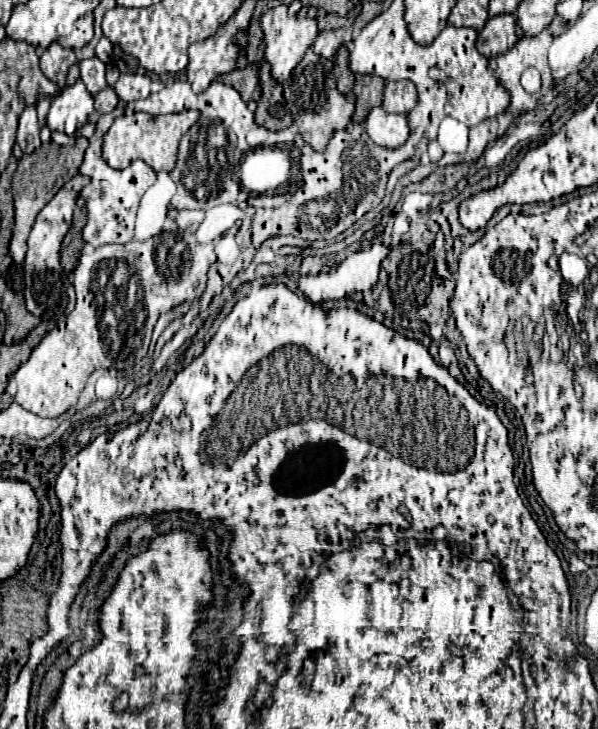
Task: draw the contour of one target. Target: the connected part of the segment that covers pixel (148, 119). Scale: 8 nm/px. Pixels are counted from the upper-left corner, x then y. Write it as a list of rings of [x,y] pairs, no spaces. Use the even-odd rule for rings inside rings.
[[[185,110],[179,114],[151,116],[145,112],[127,112],[113,122],[103,142],[103,158],[111,168],[127,168],[133,160],[143,160],[155,172],[171,172],[177,162],[177,146],[181,136],[199,120],[199,110]]]

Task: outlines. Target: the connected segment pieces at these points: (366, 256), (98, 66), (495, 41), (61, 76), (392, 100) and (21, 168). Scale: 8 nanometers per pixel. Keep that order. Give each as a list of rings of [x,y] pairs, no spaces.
[[[375,244],[371,246],[369,250],[359,250],[359,252],[353,252],[349,254],[343,264],[339,264],[335,270],[327,272],[327,274],[317,274],[317,276],[299,276],[297,278],[297,286],[299,290],[311,298],[311,302],[325,302],[325,300],[339,300],[341,296],[349,296],[353,292],[365,292],[369,290],[375,282],[377,282],[377,276],[379,276],[379,264],[381,260],[389,254],[389,246],[383,246],[383,244]]]
[[[99,58],[81,60],[79,62],[79,72],[81,72],[81,82],[87,86],[91,96],[97,96],[103,88],[107,88],[105,64]]]
[[[501,14],[491,18],[485,28],[479,32],[477,50],[487,56],[495,58],[507,50],[511,50],[517,42],[517,20],[515,14]]]
[[[53,42],[41,56],[41,72],[62,89],[66,86],[69,66],[75,62],[77,58],[73,50],[67,50],[61,44]]]
[[[411,80],[387,82],[383,108],[397,114],[409,114],[417,104],[417,88]]]
[[[79,138],[75,142],[75,146],[71,148],[59,148],[59,156],[55,156],[55,164],[53,164],[53,154],[49,154],[49,146],[43,146],[33,152],[33,154],[25,154],[21,160],[19,160],[19,166],[17,166],[17,172],[13,176],[13,198],[15,198],[15,228],[13,228],[13,238],[11,238],[11,244],[9,244],[9,252],[11,252],[11,258],[17,262],[17,264],[23,264],[25,260],[25,252],[27,252],[27,236],[31,232],[31,226],[37,218],[37,214],[41,212],[41,208],[57,194],[57,190],[67,182],[71,180],[73,176],[77,176],[79,172],[79,166],[81,166],[81,160],[83,160],[83,154],[89,146],[89,140],[87,138]]]

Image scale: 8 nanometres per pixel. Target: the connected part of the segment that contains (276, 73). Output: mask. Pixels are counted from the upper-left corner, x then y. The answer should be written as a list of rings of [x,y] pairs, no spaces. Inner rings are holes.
[[[275,6],[269,8],[263,18],[261,18],[261,28],[265,32],[265,60],[271,64],[271,74],[277,82],[283,82],[289,78],[289,74],[293,72],[293,68],[301,62],[301,58],[305,56],[307,48],[313,46],[319,28],[317,28],[317,20],[315,18],[299,18],[299,16],[289,16],[287,14],[287,6]]]

